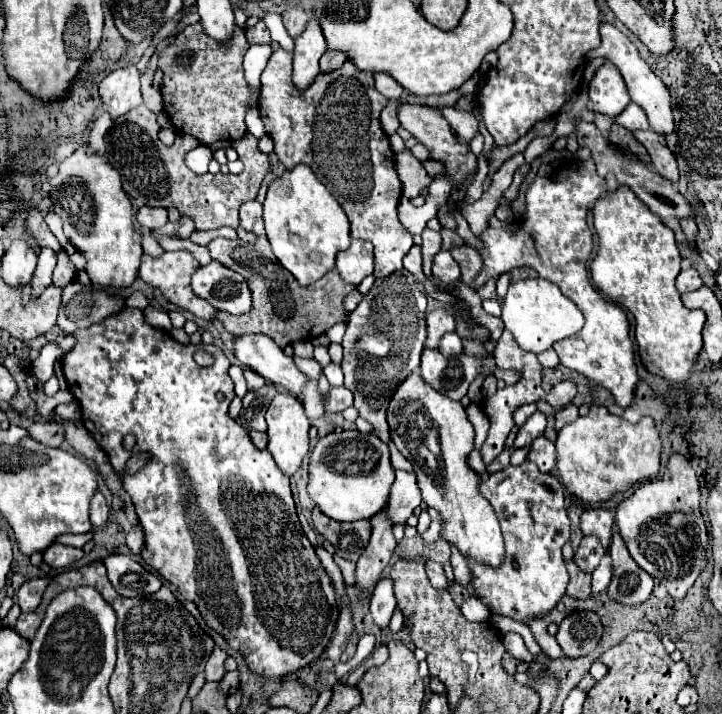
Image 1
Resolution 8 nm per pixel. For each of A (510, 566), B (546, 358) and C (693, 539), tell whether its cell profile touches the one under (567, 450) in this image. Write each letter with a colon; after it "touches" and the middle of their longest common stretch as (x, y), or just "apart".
A: touches (560, 480)
B: apart
C: touches (647, 480)

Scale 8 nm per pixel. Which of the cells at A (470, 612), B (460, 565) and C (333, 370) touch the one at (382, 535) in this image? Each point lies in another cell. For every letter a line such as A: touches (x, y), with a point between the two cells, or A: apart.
A: apart
B: apart
C: apart

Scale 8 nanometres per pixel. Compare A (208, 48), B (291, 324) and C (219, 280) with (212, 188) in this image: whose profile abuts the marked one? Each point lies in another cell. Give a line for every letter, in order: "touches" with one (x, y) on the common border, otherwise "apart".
A: touches (190, 135)
B: touches (239, 209)
C: apart

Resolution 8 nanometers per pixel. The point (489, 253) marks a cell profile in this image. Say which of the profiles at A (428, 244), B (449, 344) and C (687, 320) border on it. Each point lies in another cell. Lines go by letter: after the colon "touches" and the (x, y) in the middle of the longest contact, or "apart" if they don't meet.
A: apart
B: apart
C: touches (593, 282)

